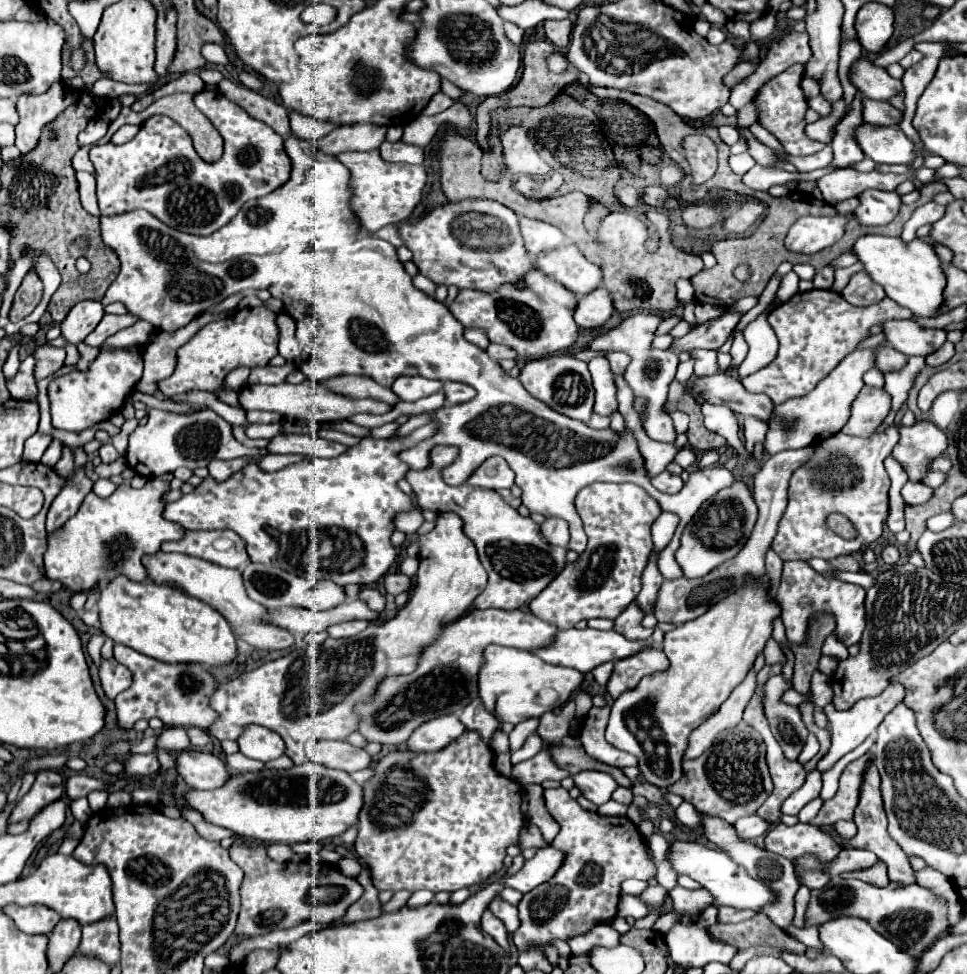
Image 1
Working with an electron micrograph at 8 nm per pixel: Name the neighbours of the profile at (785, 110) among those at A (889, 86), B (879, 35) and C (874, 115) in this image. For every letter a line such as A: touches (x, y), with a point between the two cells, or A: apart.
A: apart
B: apart
C: apart

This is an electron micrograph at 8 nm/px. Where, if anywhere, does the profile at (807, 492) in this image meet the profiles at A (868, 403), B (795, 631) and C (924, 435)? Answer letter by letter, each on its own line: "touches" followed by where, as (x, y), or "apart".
A: touches (857, 435)
B: touches (796, 560)
C: touches (897, 441)

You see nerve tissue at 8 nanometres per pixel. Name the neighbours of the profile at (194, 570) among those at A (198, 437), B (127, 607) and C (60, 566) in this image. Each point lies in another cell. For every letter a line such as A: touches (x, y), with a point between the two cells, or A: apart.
A: apart
B: touches (198, 599)
C: touches (144, 564)

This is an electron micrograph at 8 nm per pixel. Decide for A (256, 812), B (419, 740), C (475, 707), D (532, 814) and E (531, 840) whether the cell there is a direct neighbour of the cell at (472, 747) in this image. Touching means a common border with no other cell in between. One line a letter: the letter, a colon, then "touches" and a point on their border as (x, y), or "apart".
A: touches (361, 805)
B: touches (439, 749)
C: touches (480, 737)
D: touches (520, 805)
E: touches (519, 833)

